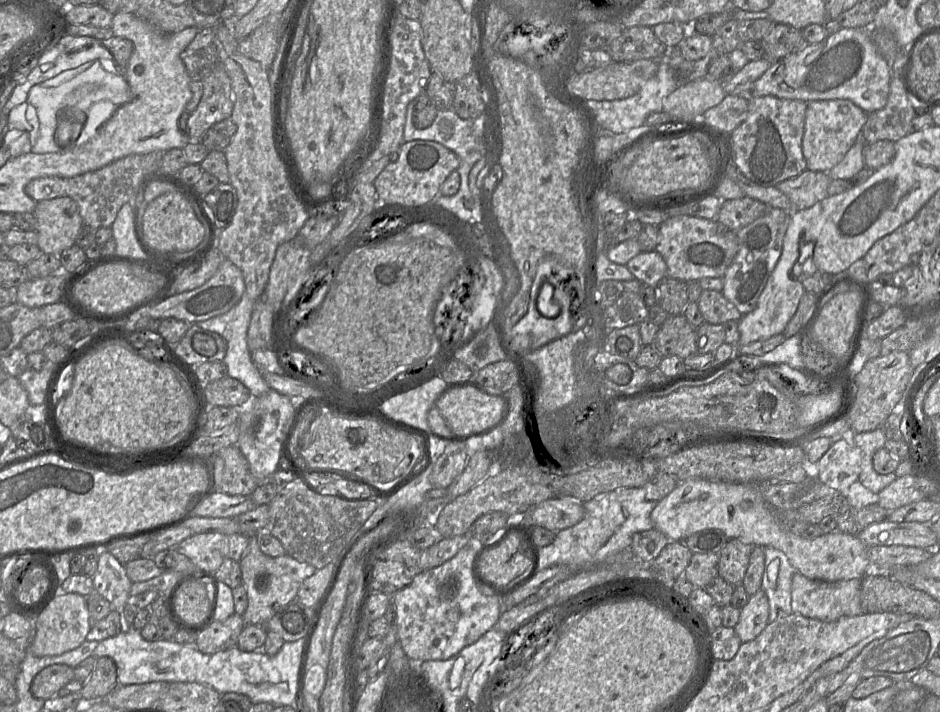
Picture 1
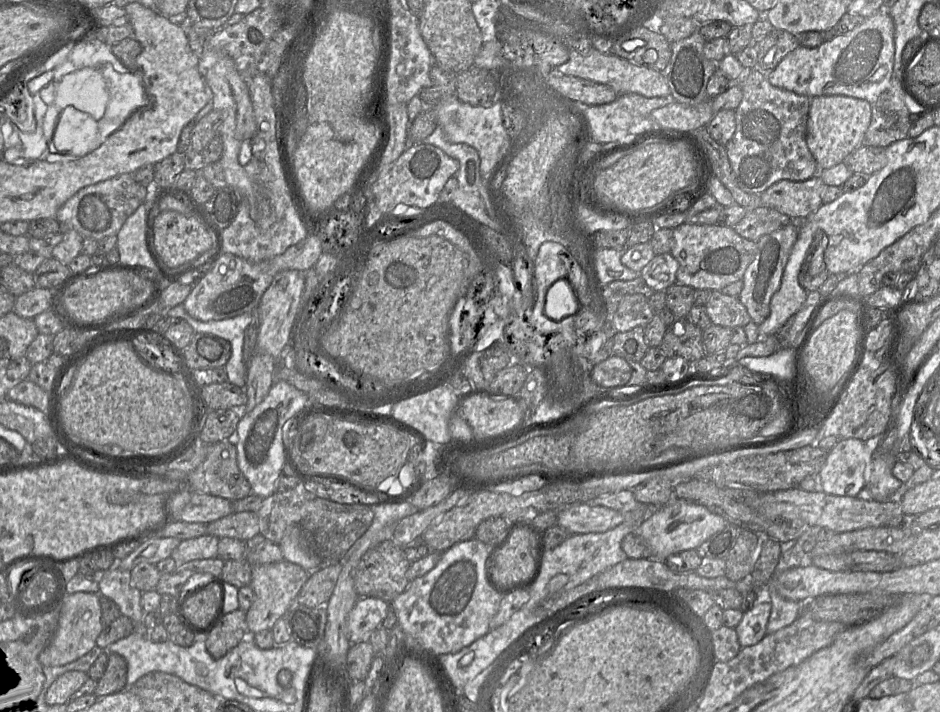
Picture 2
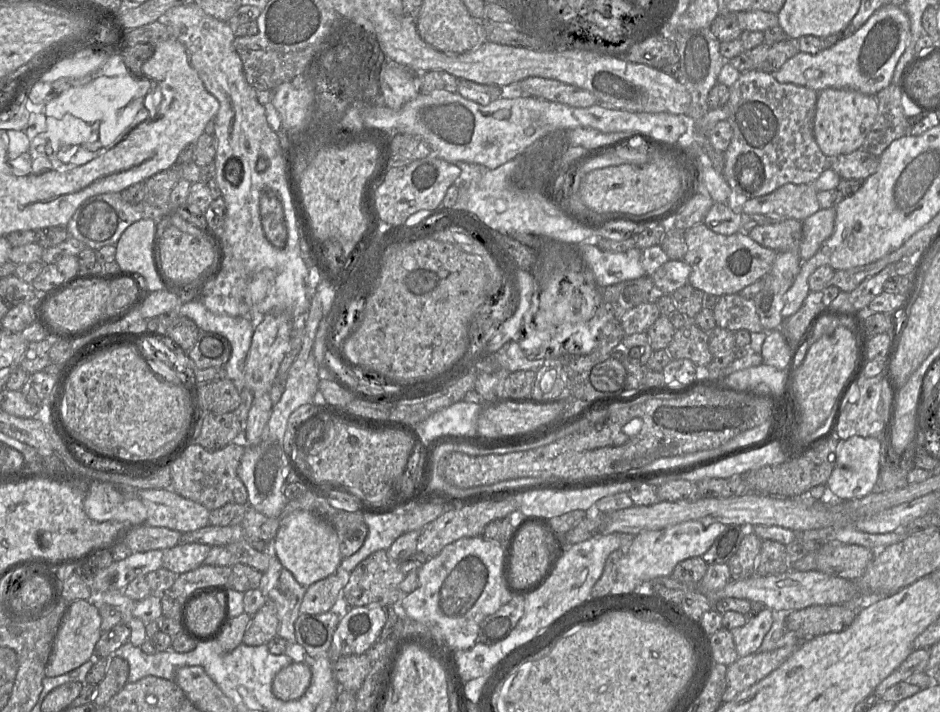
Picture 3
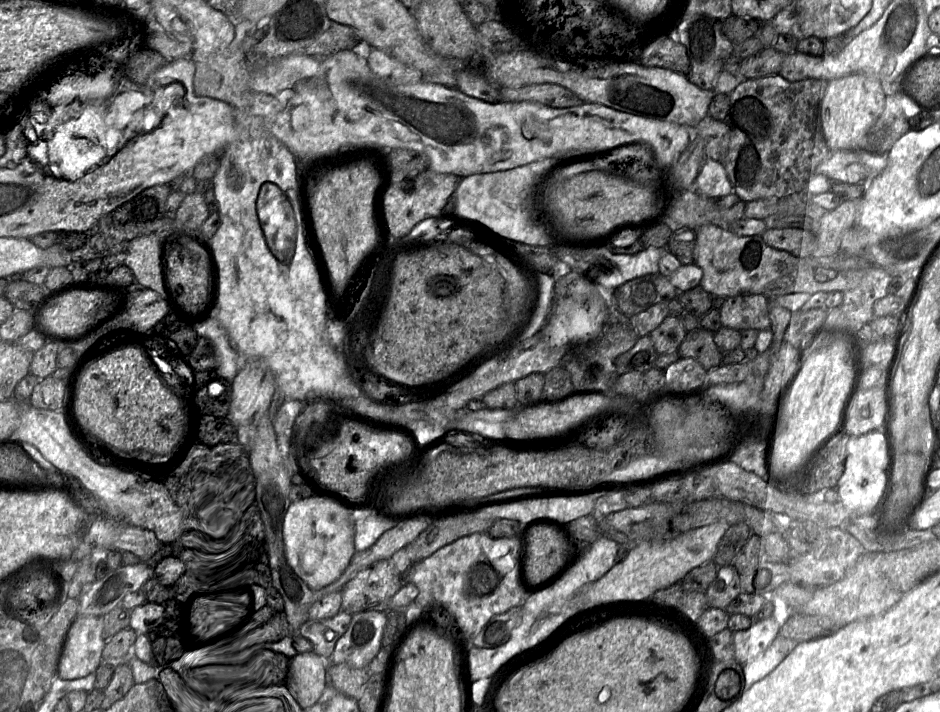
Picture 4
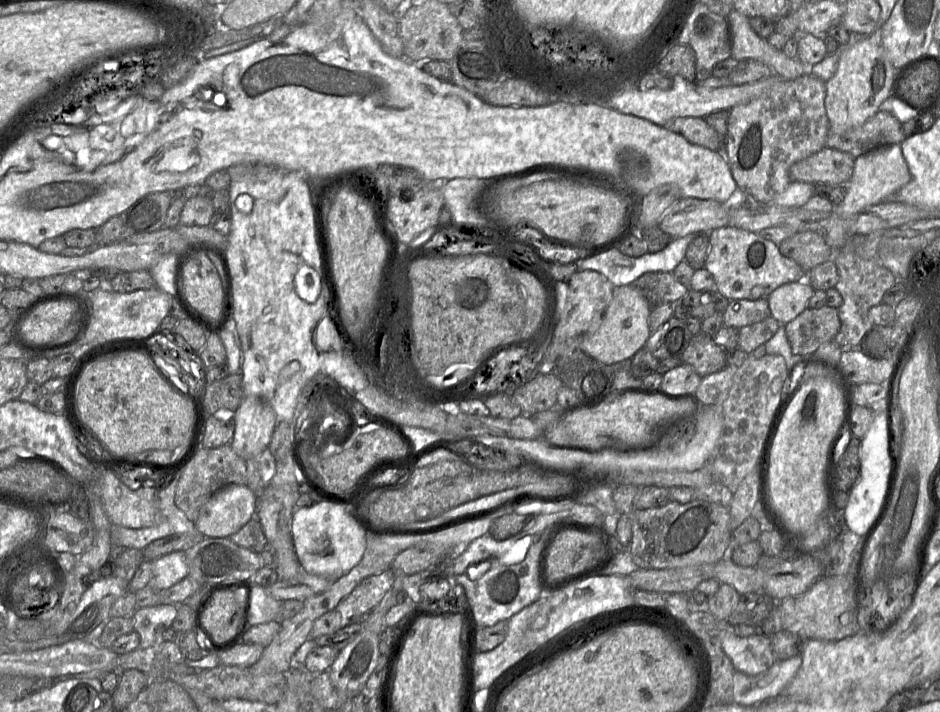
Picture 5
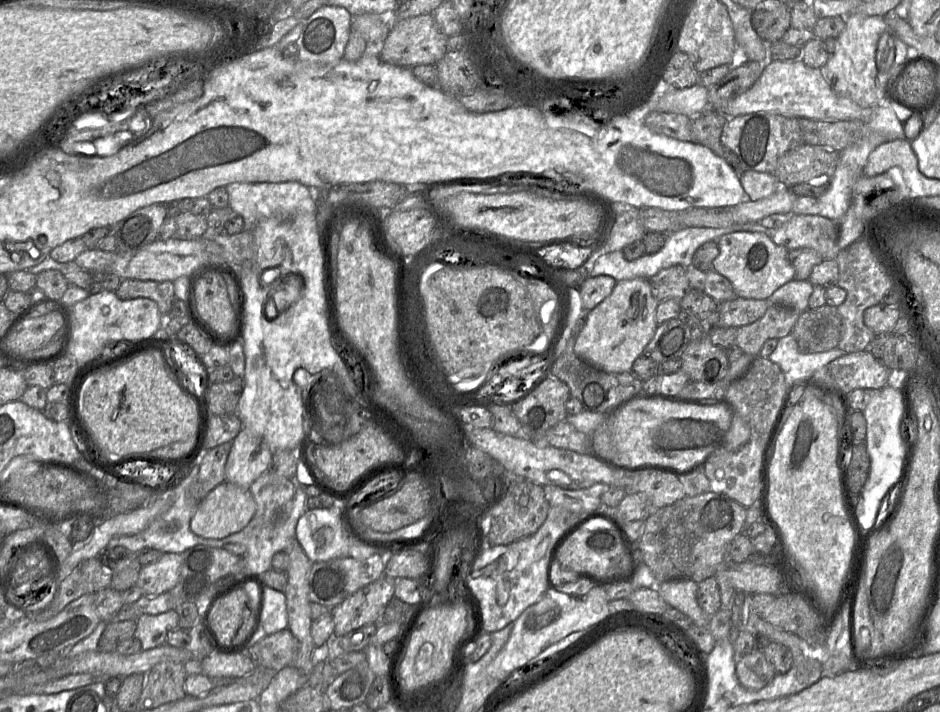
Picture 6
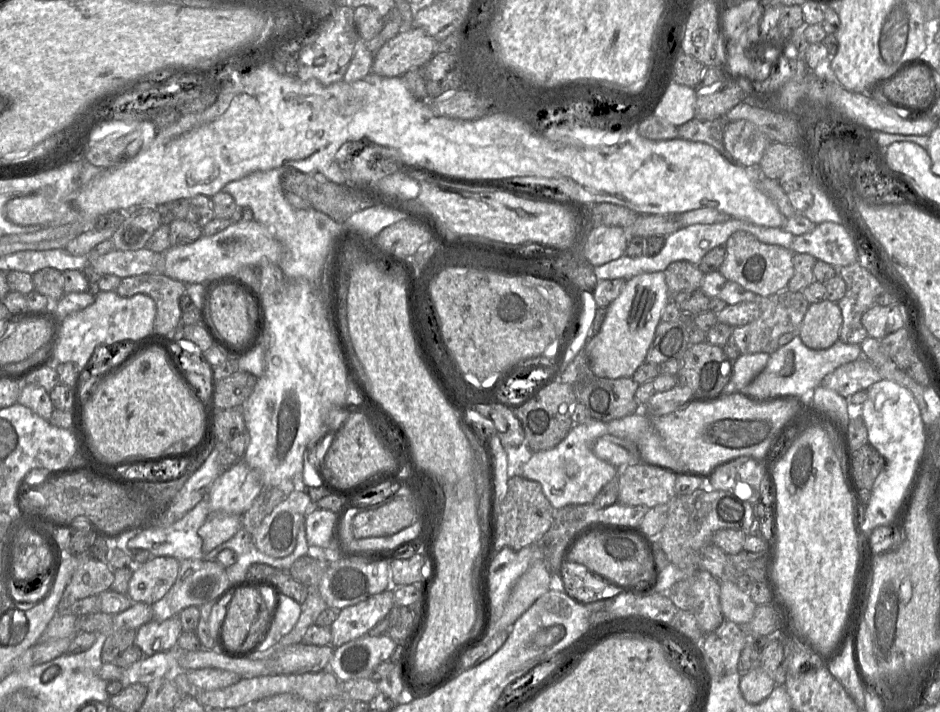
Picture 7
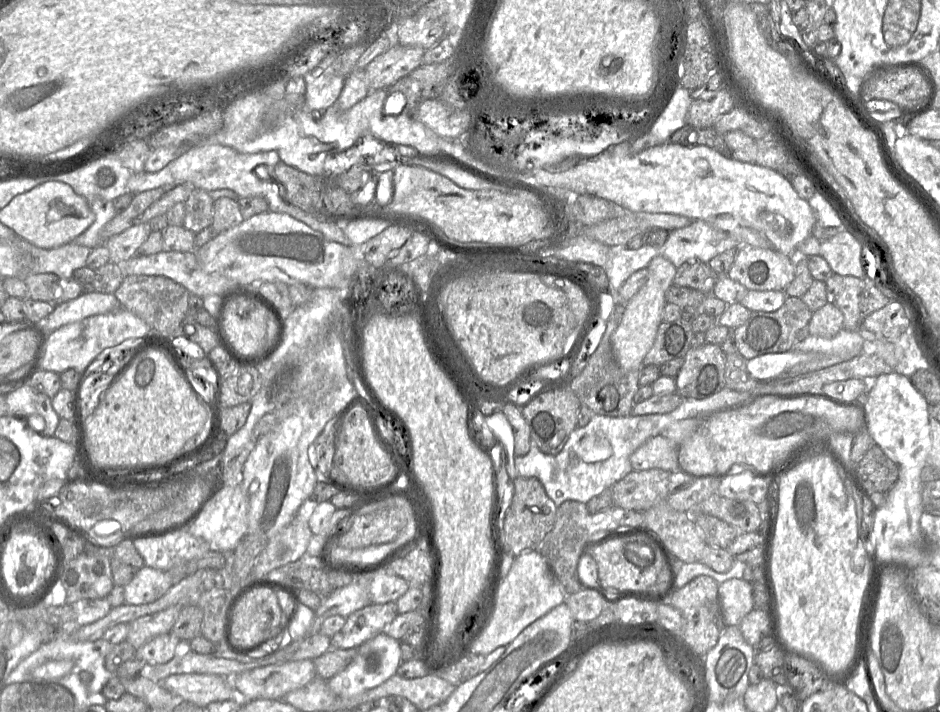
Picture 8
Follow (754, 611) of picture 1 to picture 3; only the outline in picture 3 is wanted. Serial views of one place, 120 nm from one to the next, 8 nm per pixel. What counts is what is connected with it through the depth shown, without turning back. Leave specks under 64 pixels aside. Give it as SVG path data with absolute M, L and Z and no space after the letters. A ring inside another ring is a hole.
M766 607L756 615L748 616L748 621L744 626L732 630L738 656L744 657L758 652L773 622L786 620L788 613Z

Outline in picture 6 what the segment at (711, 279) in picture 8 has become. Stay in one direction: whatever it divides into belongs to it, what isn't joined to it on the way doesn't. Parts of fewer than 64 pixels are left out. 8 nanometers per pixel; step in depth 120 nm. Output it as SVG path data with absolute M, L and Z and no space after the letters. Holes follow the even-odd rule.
M680 265L663 269L648 280L652 295L658 302L666 299L680 300L692 289L686 268Z

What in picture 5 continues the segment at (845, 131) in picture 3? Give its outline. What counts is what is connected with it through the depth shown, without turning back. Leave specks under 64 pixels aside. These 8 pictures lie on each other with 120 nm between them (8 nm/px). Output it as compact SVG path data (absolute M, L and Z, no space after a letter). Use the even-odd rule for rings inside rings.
M879 29L869 37L859 39L841 54L835 74L825 83L825 109L829 121L830 130L845 132L857 128L873 117L880 105L891 96L891 87L894 82L896 68L879 41Z

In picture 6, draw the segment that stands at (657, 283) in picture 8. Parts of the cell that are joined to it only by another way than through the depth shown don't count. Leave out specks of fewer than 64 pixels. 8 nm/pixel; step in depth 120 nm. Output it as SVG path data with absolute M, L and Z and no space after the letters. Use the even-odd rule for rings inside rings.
M648 279L617 281L611 294L587 313L586 323L575 341L575 354L607 373L631 371L634 361L643 355L659 325L656 321L658 303Z

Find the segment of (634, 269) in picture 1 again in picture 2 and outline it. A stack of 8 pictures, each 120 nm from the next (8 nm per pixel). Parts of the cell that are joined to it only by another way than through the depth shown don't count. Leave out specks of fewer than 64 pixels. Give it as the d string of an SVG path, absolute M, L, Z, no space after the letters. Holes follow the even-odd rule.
M670 254L655 255L641 270L639 276L654 291L663 292L676 282L679 264Z

